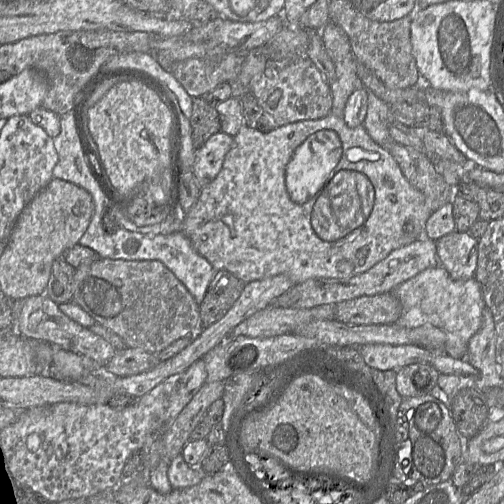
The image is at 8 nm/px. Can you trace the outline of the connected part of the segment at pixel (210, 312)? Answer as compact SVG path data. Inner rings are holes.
M215 270L202 302L200 326L206 328L221 319L240 297L245 284L232 273Z

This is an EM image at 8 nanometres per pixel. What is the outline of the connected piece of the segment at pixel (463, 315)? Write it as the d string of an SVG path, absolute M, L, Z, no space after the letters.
M438 264L401 283L391 293L402 306L401 315L395 323L409 328L424 324L434 325L447 334L442 350L435 351L443 351L454 358L467 359L469 340L480 329L483 322L483 310L486 307L480 285L475 277L455 280L441 264Z

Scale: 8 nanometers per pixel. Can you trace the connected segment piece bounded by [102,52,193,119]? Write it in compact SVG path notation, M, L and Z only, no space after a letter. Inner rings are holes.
M130 52L111 57L102 68L125 68L123 72L133 75L148 76L161 82L173 93L180 109L189 119L192 114L193 97L190 96L173 74L166 72L157 62L154 54L149 52Z

